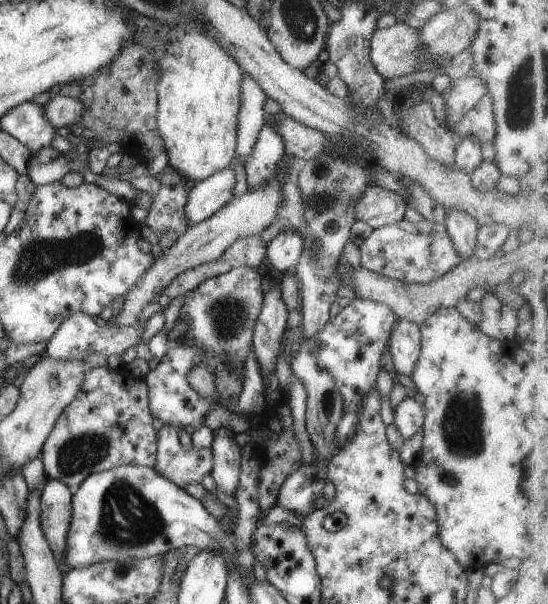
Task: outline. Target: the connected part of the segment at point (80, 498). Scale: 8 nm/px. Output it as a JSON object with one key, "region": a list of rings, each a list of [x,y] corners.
{"region":[[[133,464],[120,465],[92,473],[80,484],[77,492],[72,495],[72,519],[69,533],[67,533],[67,553],[65,563],[69,569],[89,567],[101,561],[123,561],[123,559],[145,559],[154,555],[163,555],[168,551],[181,549],[185,546],[197,545],[200,551],[213,549],[219,551],[223,561],[227,563],[228,571],[233,571],[237,559],[237,545],[233,530],[227,531],[219,519],[216,520],[205,507],[203,502],[189,495],[181,487],[177,487],[167,477],[159,475],[154,467],[136,466]]]}

